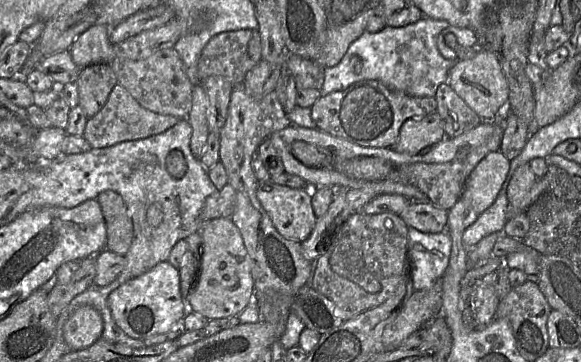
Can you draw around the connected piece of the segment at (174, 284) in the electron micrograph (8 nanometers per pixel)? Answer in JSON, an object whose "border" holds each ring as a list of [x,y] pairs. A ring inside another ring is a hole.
{"border":[[[168,260],[118,286],[109,294],[107,303],[116,324],[128,336],[141,340],[177,329],[189,310],[181,294],[179,270]]]}

